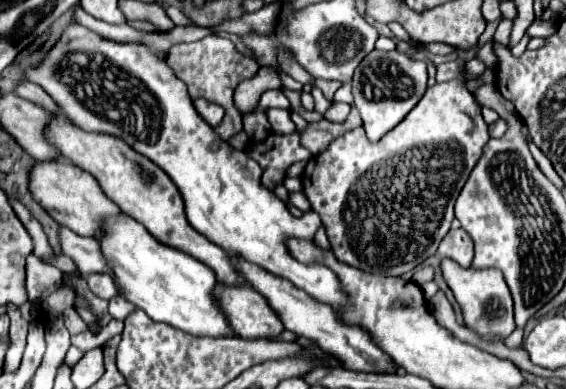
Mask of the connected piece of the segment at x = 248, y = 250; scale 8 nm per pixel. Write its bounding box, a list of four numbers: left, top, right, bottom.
[26,24,348,308]

